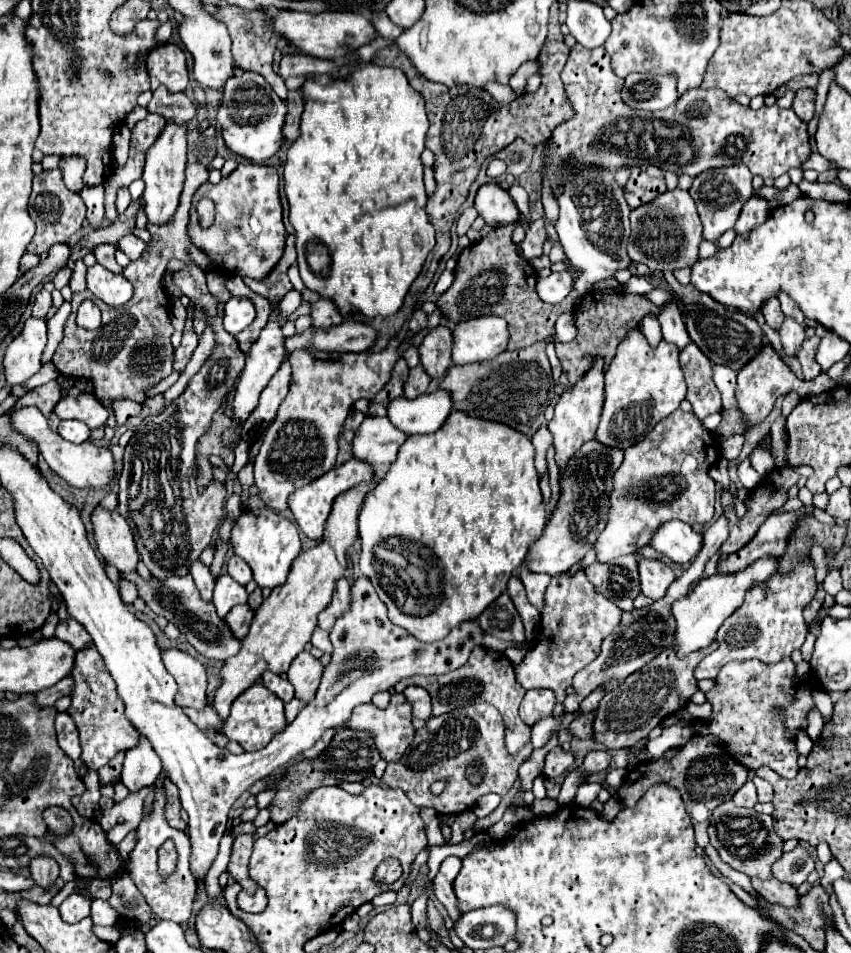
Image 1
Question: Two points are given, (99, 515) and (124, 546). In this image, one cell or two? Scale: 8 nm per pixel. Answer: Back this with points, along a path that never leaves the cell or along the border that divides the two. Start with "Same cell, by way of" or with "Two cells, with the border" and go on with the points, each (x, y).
Same cell, by way of (114, 532)

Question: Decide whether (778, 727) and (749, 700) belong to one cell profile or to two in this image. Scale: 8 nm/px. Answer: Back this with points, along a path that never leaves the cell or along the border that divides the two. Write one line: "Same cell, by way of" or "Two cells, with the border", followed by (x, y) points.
Same cell, by way of (748, 701)

